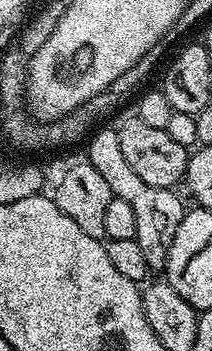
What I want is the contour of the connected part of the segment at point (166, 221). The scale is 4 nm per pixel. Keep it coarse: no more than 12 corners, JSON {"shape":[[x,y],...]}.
{"shape":[[116,130],[87,139],[86,161],[134,211],[149,271],[168,264],[186,205],[130,168]]}

